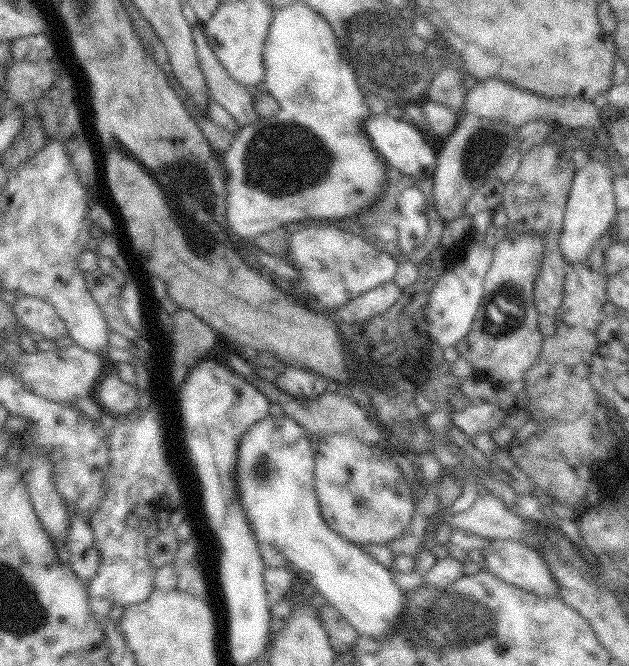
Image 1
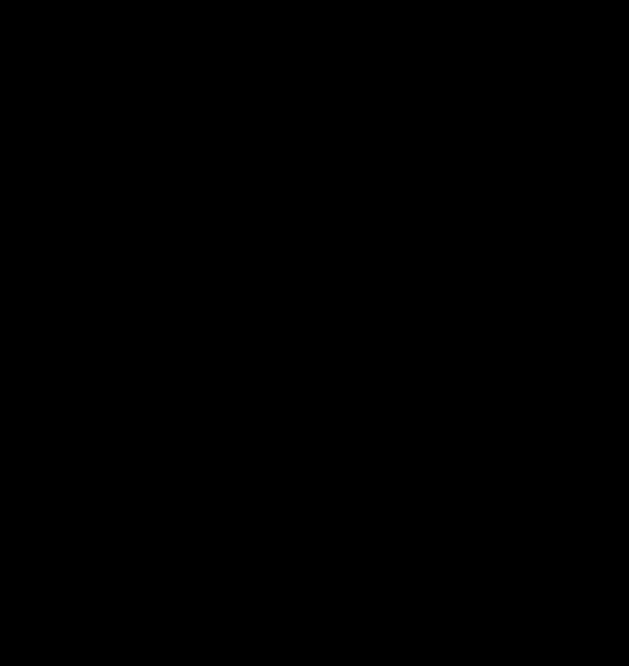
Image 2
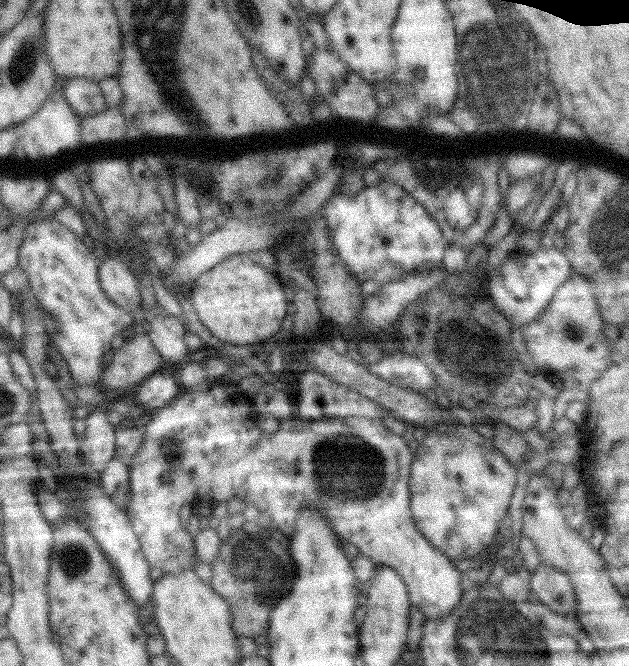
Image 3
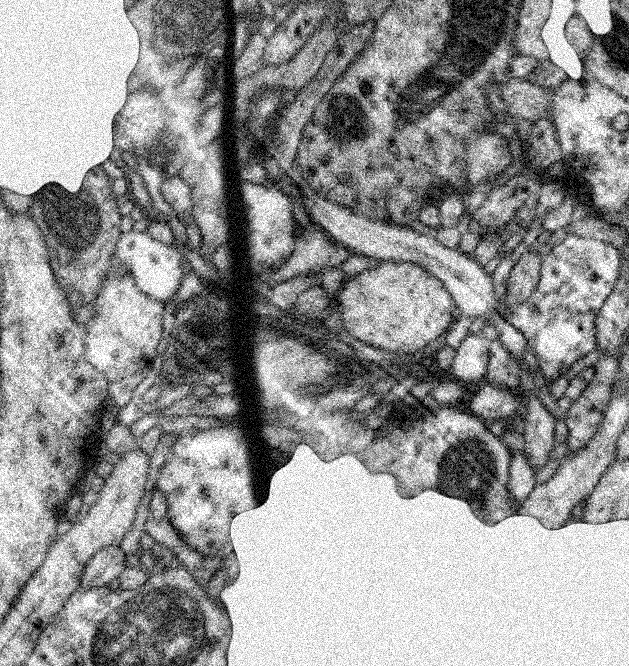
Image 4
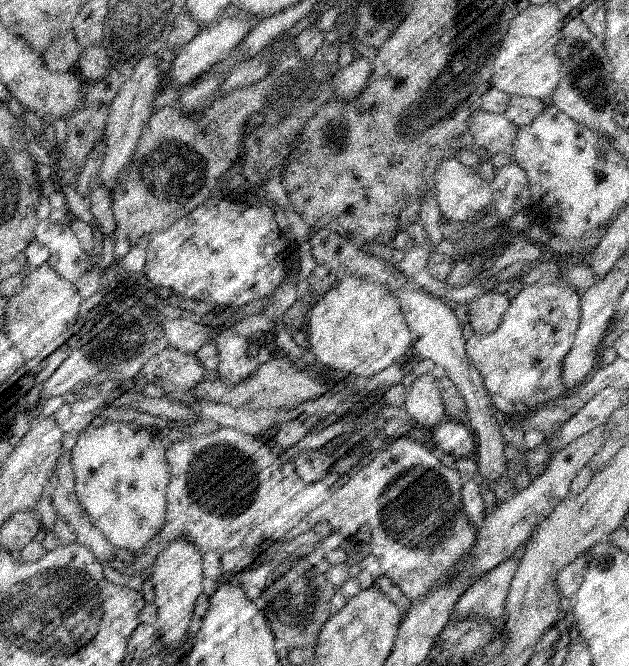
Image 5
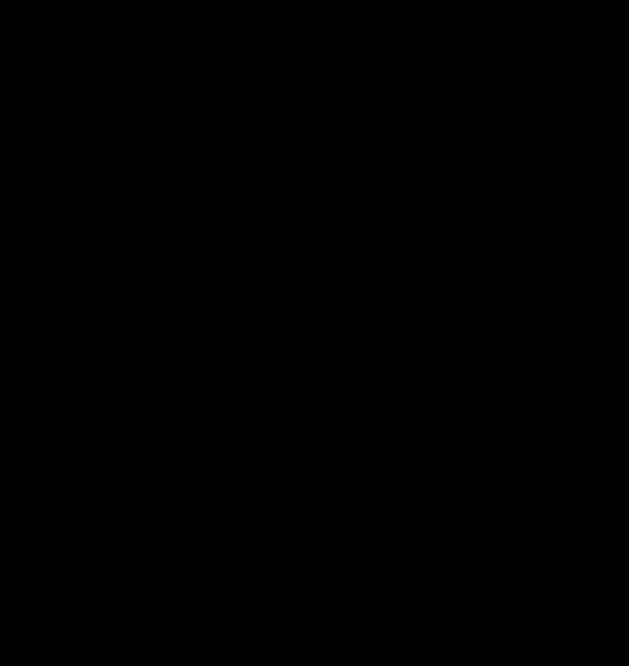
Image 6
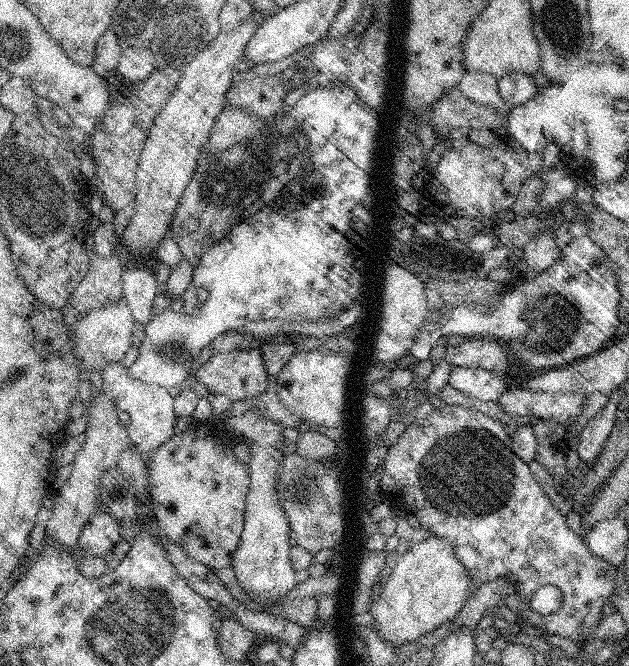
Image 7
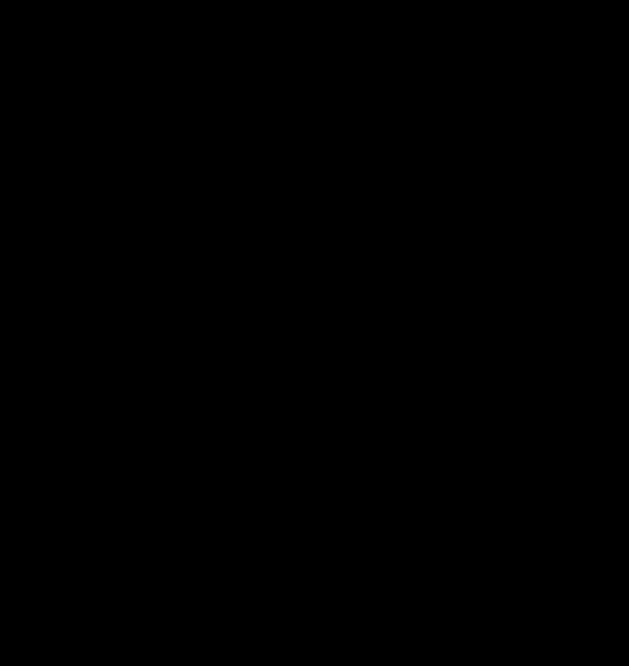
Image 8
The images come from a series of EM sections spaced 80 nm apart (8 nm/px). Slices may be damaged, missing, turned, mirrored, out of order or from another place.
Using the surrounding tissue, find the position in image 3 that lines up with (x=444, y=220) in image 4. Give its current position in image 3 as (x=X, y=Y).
(x=198, y=208)

